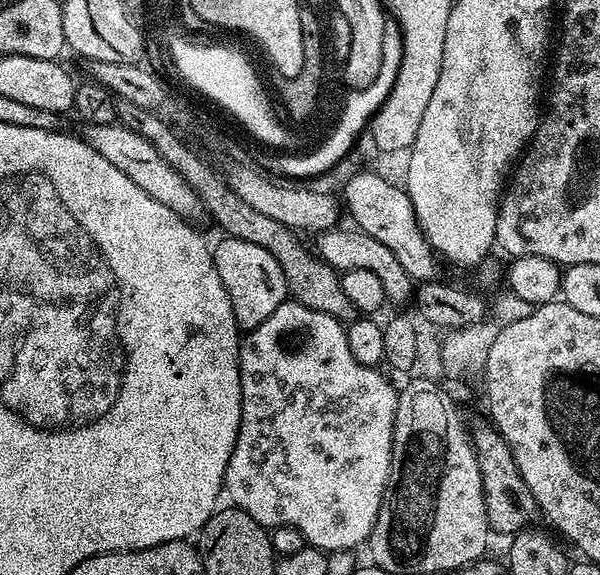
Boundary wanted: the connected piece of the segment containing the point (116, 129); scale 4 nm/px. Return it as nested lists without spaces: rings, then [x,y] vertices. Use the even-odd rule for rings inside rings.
[[[90,124],[84,127],[81,134],[87,144],[93,146],[103,158],[108,159],[127,177],[133,179],[141,190],[157,199],[162,205],[186,220],[194,219],[195,212],[199,212],[201,205],[199,199],[193,194],[192,188],[163,158],[156,152],[156,148],[142,138],[136,131],[129,130],[120,124]]]

